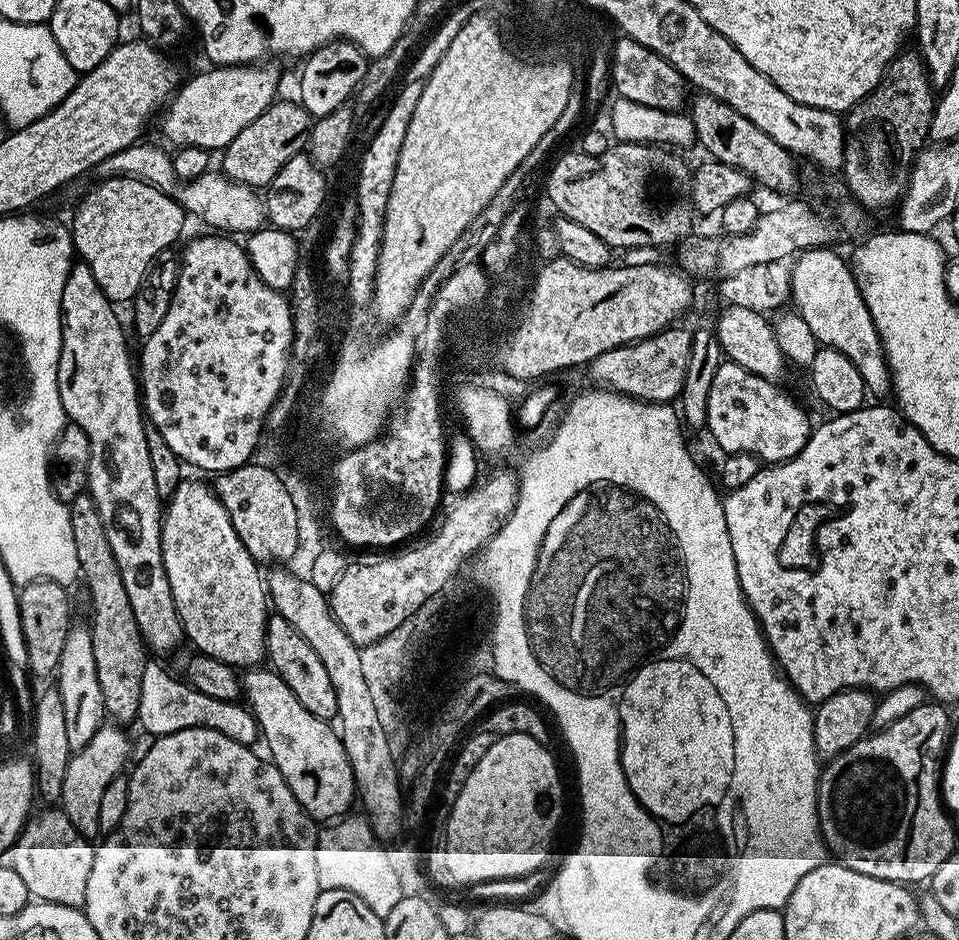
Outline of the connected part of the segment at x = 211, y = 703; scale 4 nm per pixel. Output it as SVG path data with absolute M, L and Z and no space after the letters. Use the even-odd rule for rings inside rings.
M148 662L142 671L141 697L136 720L149 732L149 737L159 738L191 728L209 728L226 734L240 744L255 745L256 736L258 740L262 729L251 711L245 705L243 708L243 703L235 700L222 702L218 698L210 698L210 694L202 694L179 675L176 676L171 676L162 665L154 662Z

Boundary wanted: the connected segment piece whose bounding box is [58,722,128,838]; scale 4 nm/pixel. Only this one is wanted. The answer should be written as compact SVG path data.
M105 723L86 746L73 751L72 757L68 759L58 804L66 818L70 818L70 822L85 838L101 835L98 809L102 803L102 793L105 792L106 786L110 786L110 782L114 782L116 776L125 771L124 763L128 760L128 736L123 730L123 727L115 723Z

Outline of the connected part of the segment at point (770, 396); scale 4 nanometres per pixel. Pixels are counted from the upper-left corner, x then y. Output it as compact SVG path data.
M723 362L718 366L718 372L711 383L707 431L712 431L716 444L721 448L721 453L745 452L757 456L765 465L781 464L783 460L794 458L806 446L810 423L808 416L780 389L779 383L762 378L758 374L750 374L742 366L731 362Z

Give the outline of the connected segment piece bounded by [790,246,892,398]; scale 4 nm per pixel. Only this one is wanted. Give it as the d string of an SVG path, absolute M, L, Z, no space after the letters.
M830 246L807 248L795 257L793 263L790 292L797 315L806 322L823 347L836 349L854 362L855 369L862 376L865 391L871 397L889 395L892 392L892 377L884 356L884 347L851 265L847 265Z

